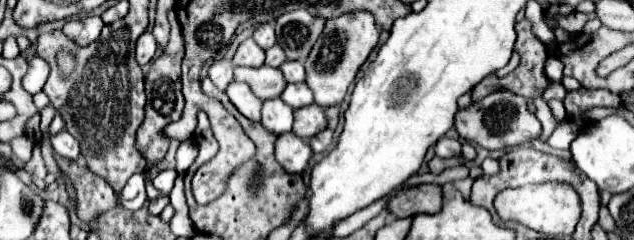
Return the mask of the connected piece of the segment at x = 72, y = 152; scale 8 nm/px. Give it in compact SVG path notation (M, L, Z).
M61 130L59 134L51 136L51 146L53 146L53 150L55 150L59 156L69 158L69 160L77 160L77 158L79 158L79 152L81 152L77 140L75 140L67 130Z

